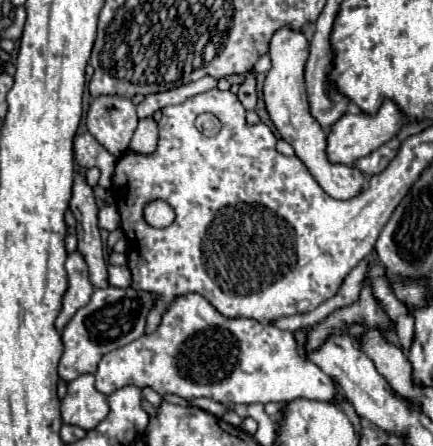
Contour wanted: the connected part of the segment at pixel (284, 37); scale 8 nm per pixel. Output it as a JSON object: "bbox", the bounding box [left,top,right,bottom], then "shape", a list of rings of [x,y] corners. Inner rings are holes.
{"bbox":[264,28,364,200],"shape":[[[282,28],[274,34],[270,42],[270,58],[272,68],[266,74],[264,80],[264,102],[266,110],[270,114],[270,120],[274,122],[280,136],[294,148],[296,156],[306,164],[314,180],[320,184],[320,188],[338,200],[354,198],[364,188],[364,178],[358,172],[358,168],[348,164],[332,164],[326,156],[326,134],[322,126],[312,118],[306,86],[304,86],[304,66],[308,58],[308,40],[302,32],[294,32],[288,28]]]}

